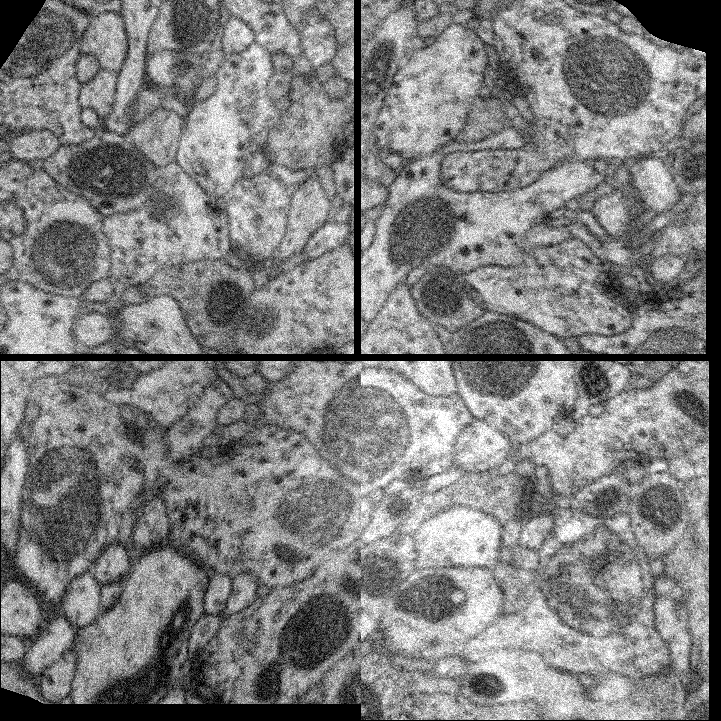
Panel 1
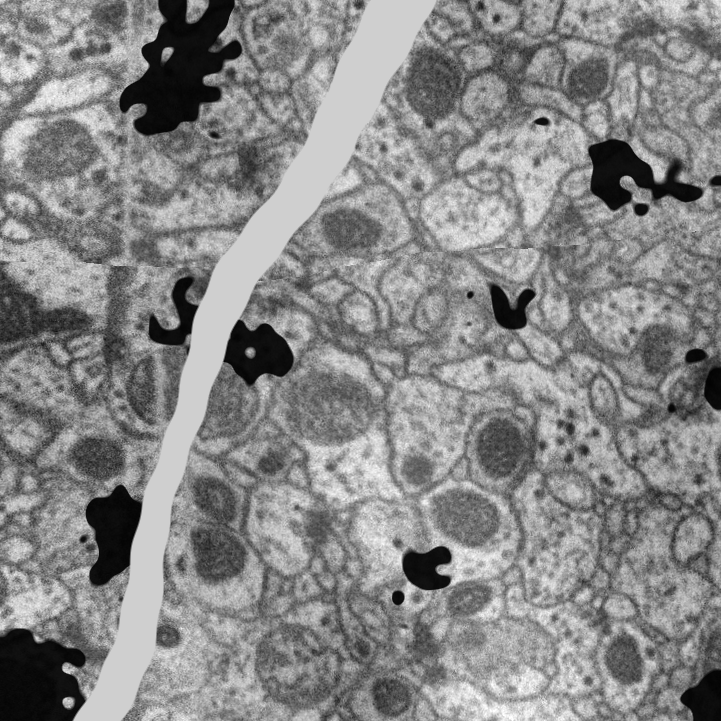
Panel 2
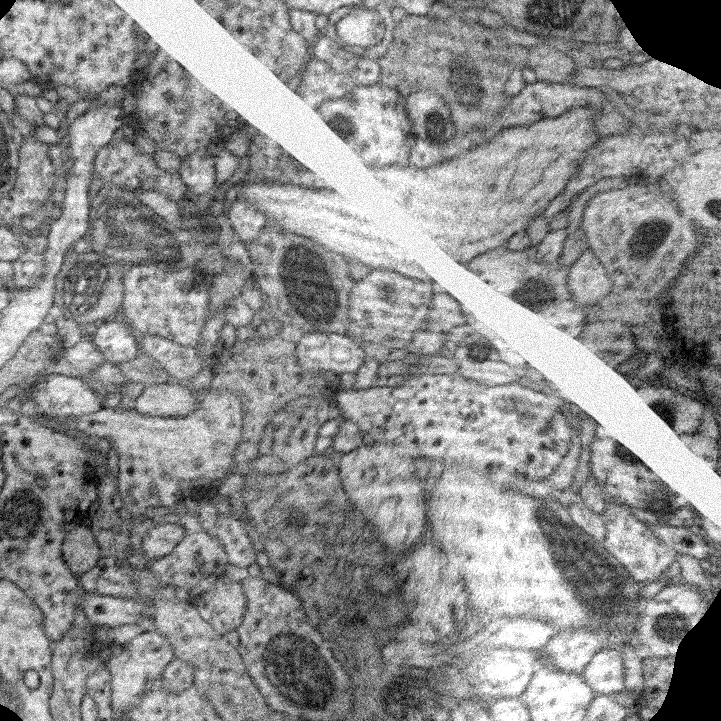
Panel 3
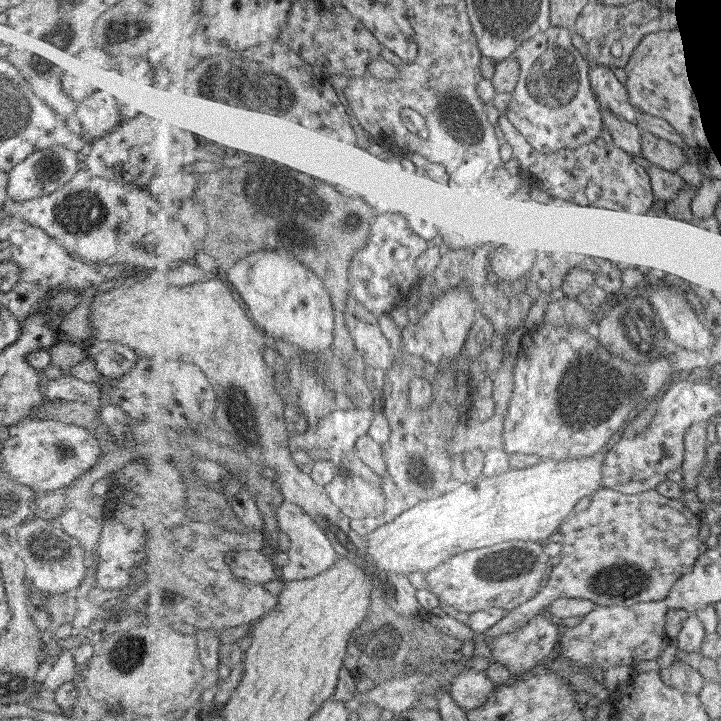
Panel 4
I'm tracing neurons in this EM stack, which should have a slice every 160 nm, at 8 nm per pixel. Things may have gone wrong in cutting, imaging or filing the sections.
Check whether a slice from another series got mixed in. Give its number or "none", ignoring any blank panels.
none

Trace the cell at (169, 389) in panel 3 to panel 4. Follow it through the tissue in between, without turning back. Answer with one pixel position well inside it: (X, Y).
(513, 262)

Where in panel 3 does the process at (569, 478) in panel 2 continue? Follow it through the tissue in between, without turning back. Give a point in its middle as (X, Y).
(246, 220)

